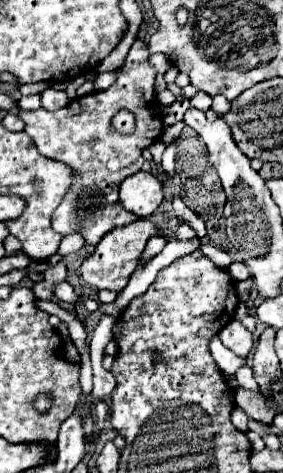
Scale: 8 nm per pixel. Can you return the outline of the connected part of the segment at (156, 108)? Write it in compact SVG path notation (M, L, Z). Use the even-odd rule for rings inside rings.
M136 39L124 69L120 69L116 81L106 91L94 91L86 97L70 101L58 111L20 111L18 115L26 123L26 133L34 141L36 149L54 161L62 161L76 171L72 189L52 215L52 227L60 235L84 233L88 245L96 245L108 231L120 225L136 221L134 213L122 209L118 201L118 185L132 173L142 169L142 149L150 147L164 129L162 109L154 93L156 69L148 61L150 51L142 39ZM120 109L130 111L136 117L136 129L128 135L118 133L112 127L112 117Z

